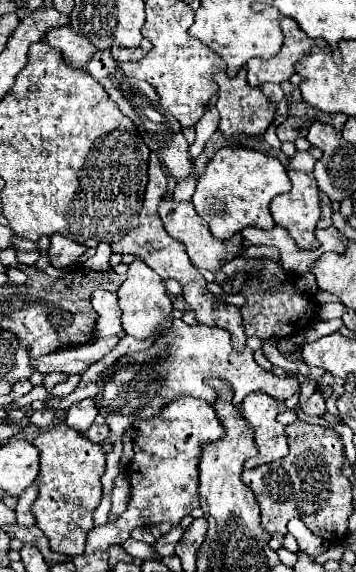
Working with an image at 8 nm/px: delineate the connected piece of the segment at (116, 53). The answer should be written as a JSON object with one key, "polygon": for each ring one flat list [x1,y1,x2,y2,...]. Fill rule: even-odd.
{"polygon":[[142,40,142,44,140,44,140,48,112,48,112,56,114,56,114,60,118,60,118,62,136,62,136,60,140,60,148,50,152,48,152,44,150,44,150,40]]}

